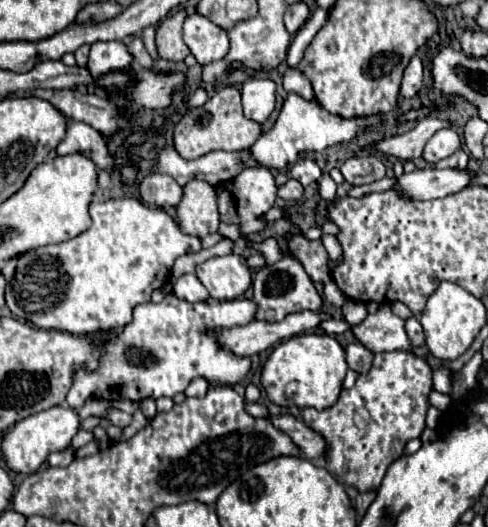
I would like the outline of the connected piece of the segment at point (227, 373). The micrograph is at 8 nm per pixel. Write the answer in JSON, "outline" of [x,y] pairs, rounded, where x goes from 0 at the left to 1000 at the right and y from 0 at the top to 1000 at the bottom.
{"outline":[[[355,554],[326,577],[285,577],[273,588],[273,611],[207,653],[203,694],[195,702],[162,698],[154,706],[137,767],[145,774],[166,774],[182,755],[211,755],[223,763],[289,763],[297,755],[322,759],[330,751],[355,755],[359,748],[379,744],[387,725],[400,717],[420,717],[441,732],[482,732],[502,721],[514,698],[514,679],[486,676],[453,657],[436,630],[449,622],[502,619],[523,603],[523,592],[527,577],[514,565],[391,577],[383,569],[367,569]]]}

